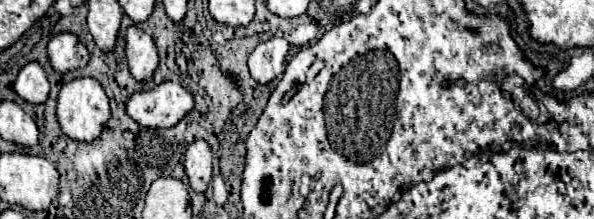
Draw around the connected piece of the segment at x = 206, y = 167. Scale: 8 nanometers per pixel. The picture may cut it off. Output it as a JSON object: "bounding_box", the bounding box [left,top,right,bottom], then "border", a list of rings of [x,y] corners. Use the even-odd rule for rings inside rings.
{"bounding_box":[185,140,213,192],"border":[[[195,140],[185,152],[185,172],[195,192],[205,192],[213,172],[213,152],[205,140]]]}

